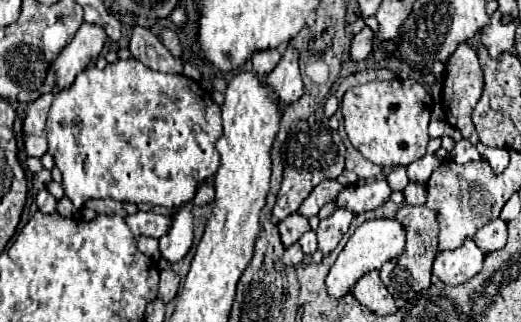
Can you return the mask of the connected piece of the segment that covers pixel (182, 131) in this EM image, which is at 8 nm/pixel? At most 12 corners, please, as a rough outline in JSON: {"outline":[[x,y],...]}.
{"outline":[[129,58],[59,90],[49,154],[91,198],[175,208],[221,108]]}

